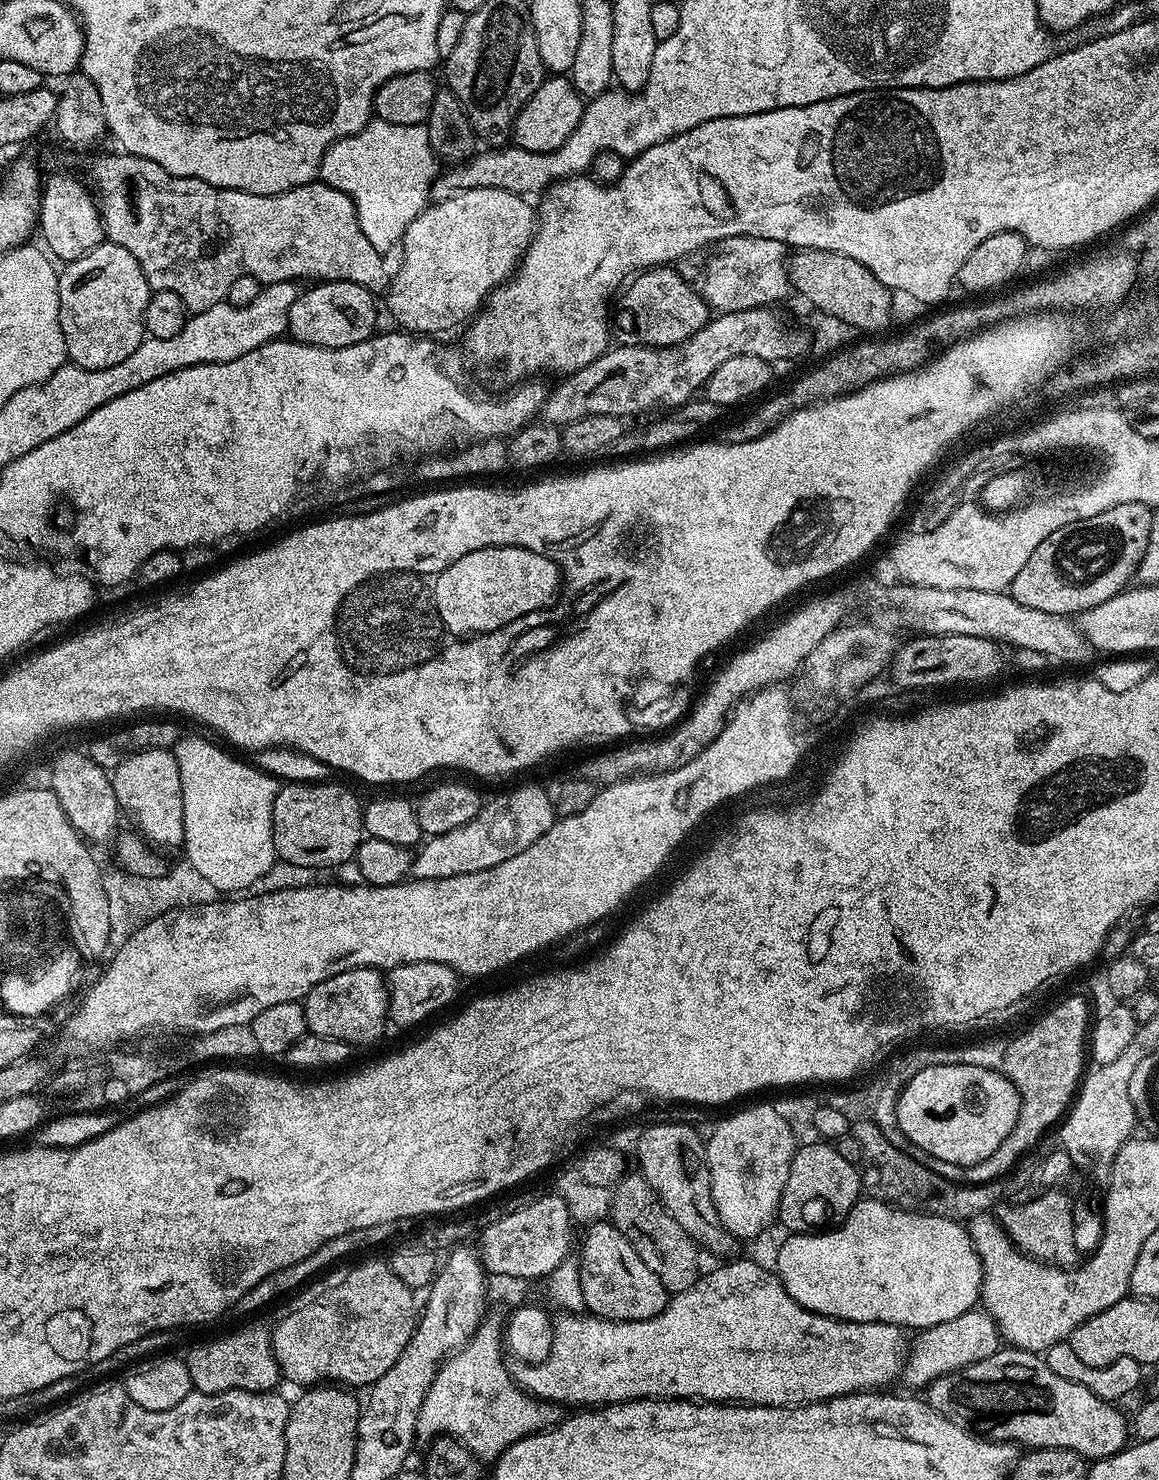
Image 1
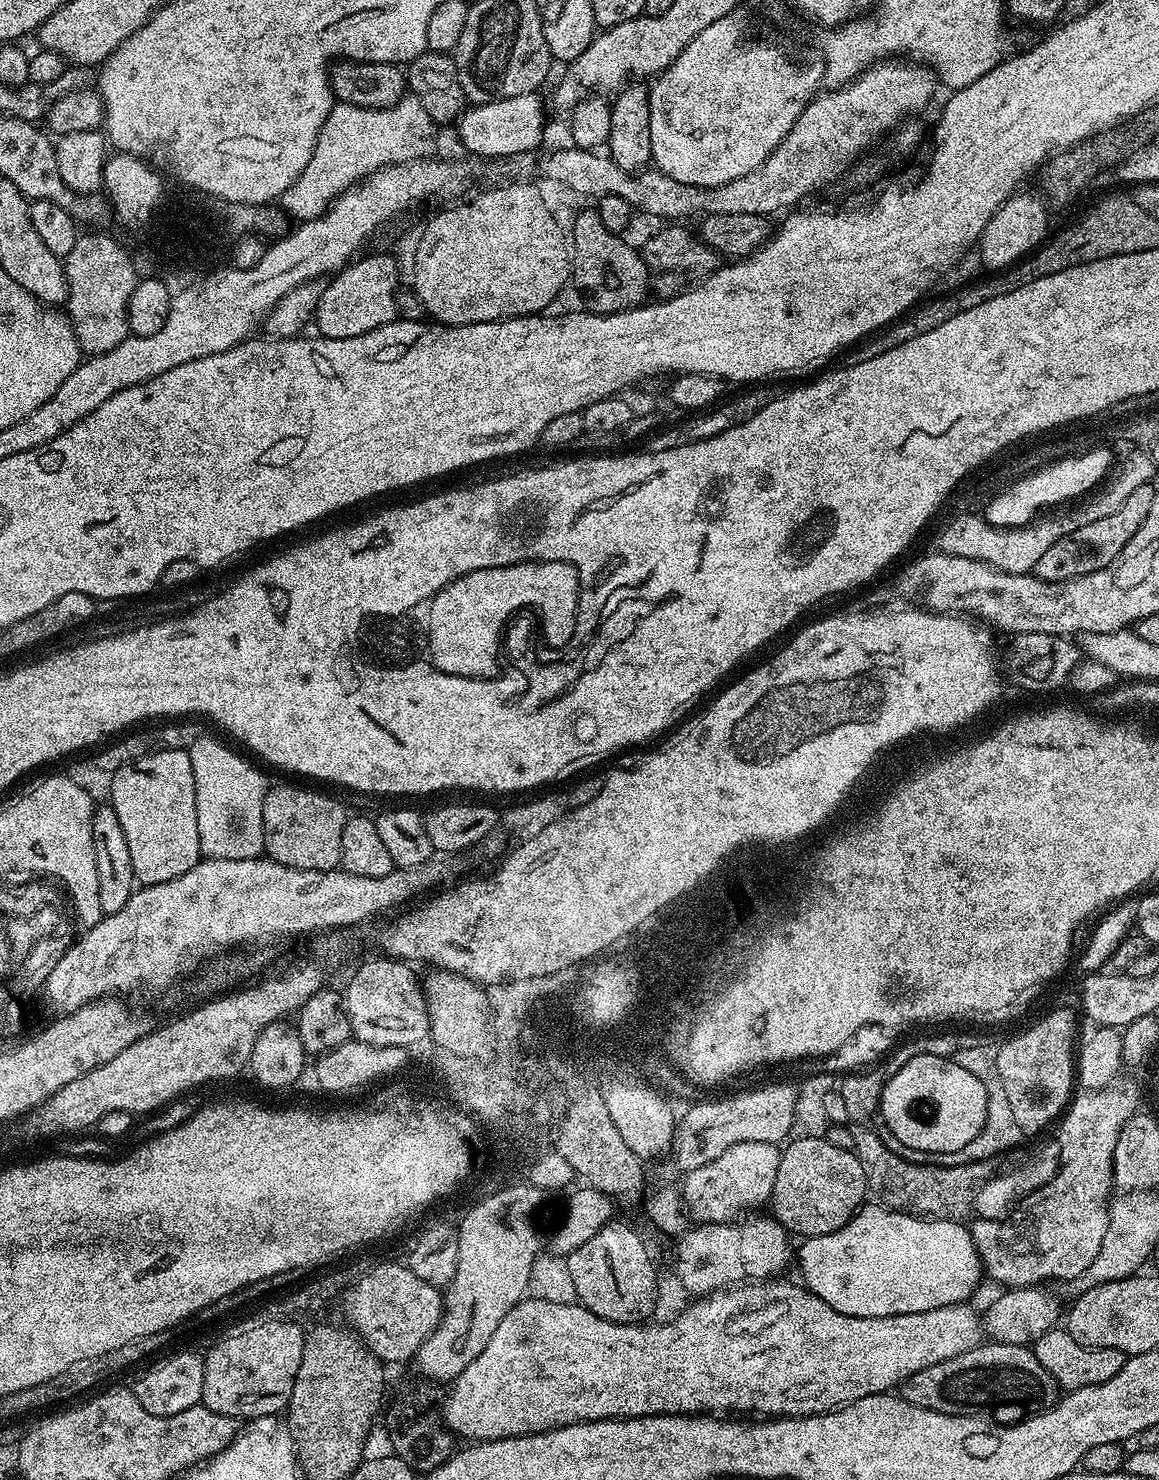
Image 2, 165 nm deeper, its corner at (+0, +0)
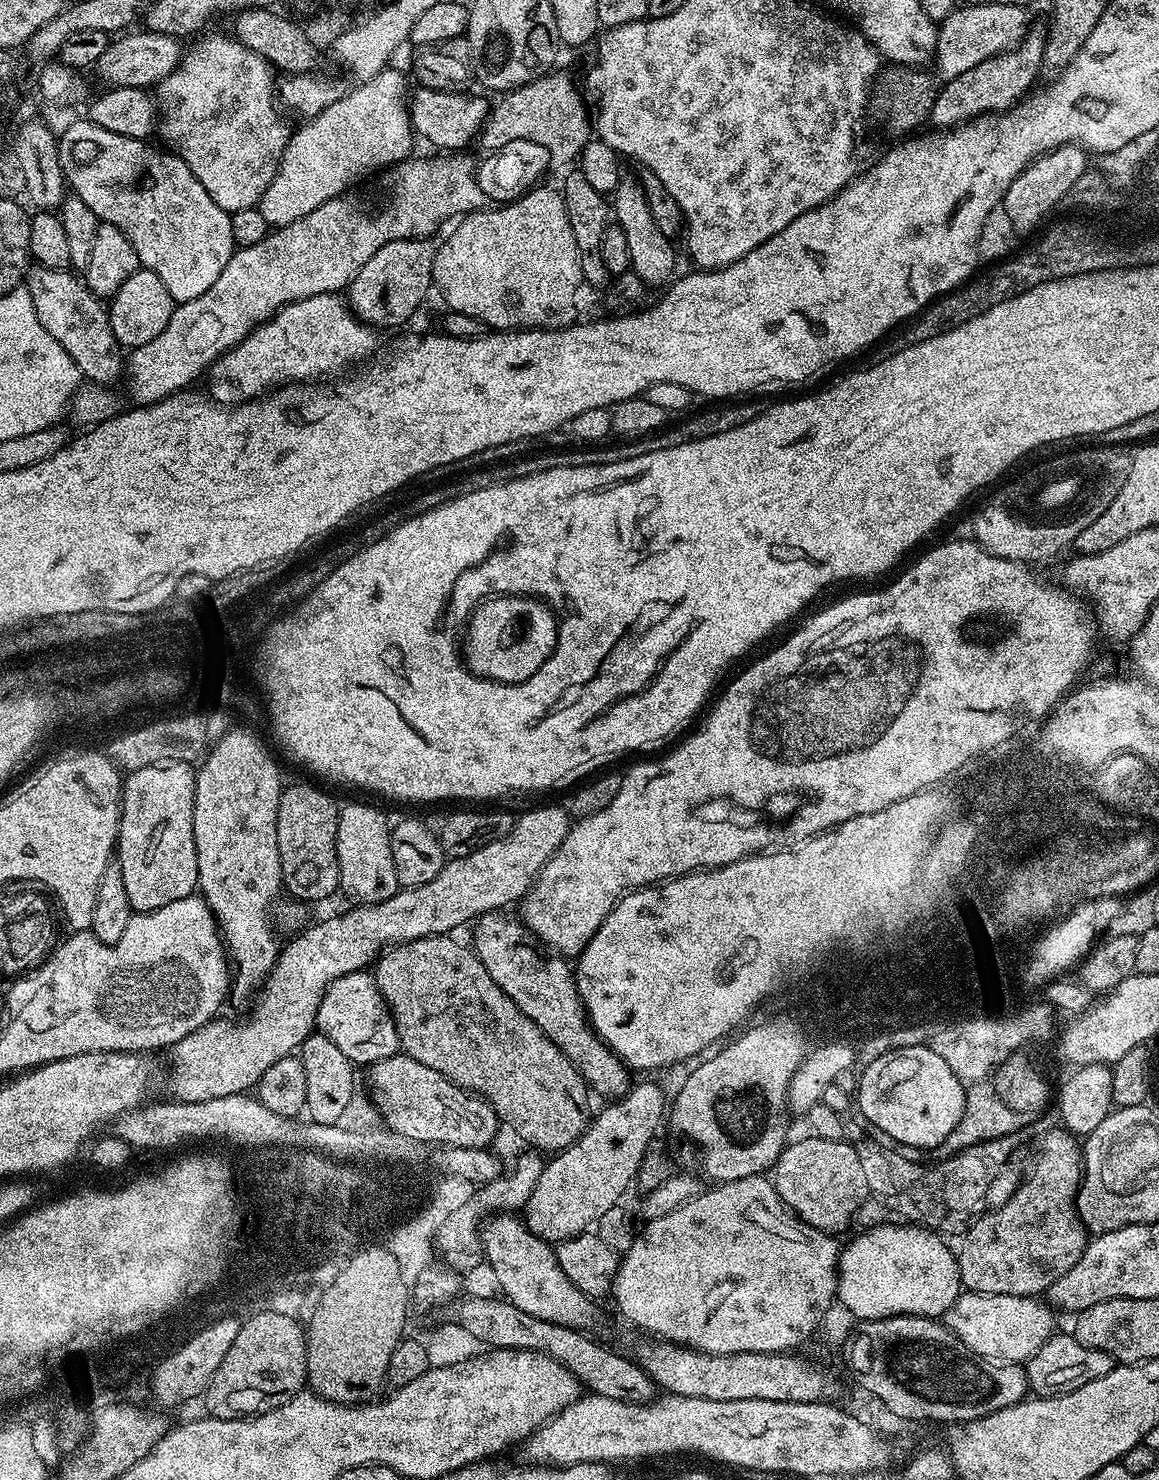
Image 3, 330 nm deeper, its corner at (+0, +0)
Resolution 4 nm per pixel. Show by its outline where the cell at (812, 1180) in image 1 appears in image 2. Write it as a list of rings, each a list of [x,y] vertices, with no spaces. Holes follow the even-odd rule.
[[[802,1137],[793,1139],[780,1153],[770,1212],[789,1234],[821,1236],[846,1226],[865,1203],[867,1192],[866,1174],[855,1152],[838,1150],[826,1139]]]

